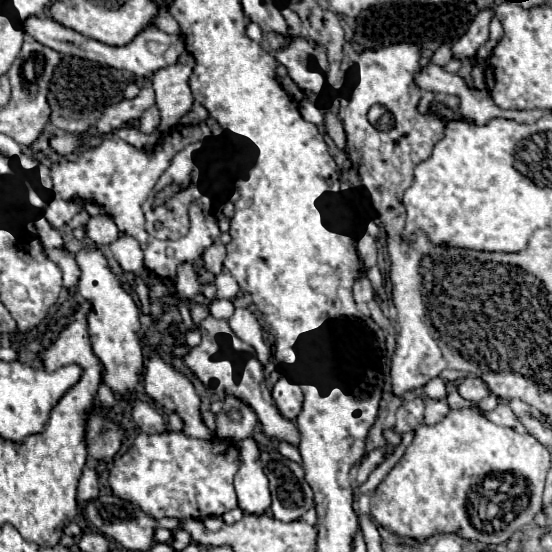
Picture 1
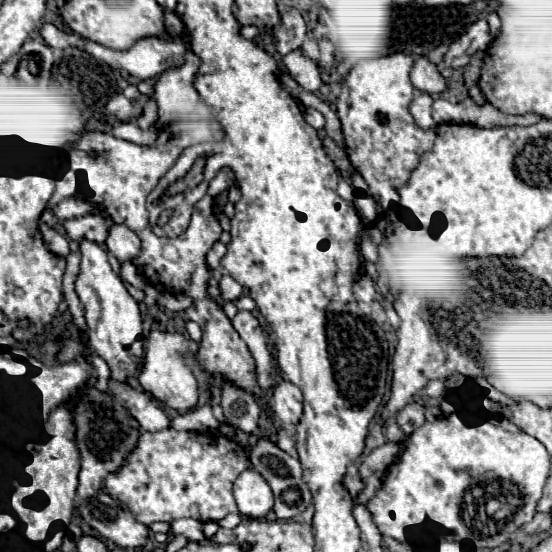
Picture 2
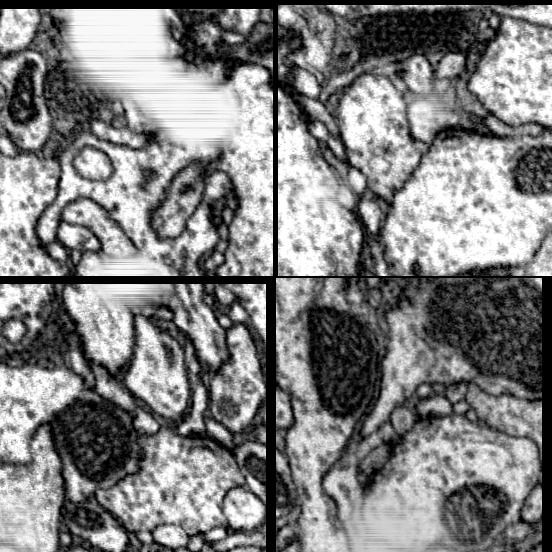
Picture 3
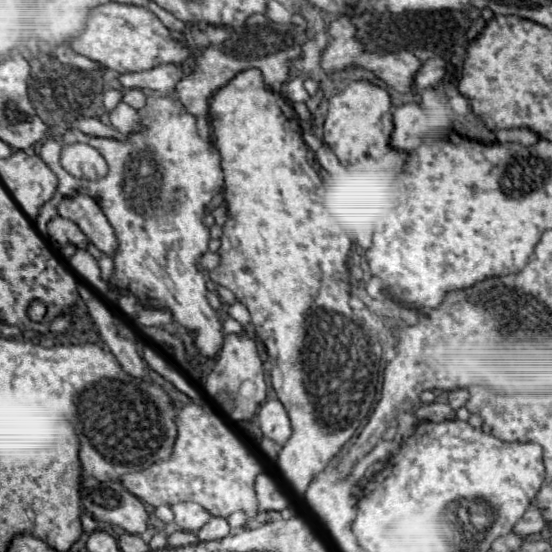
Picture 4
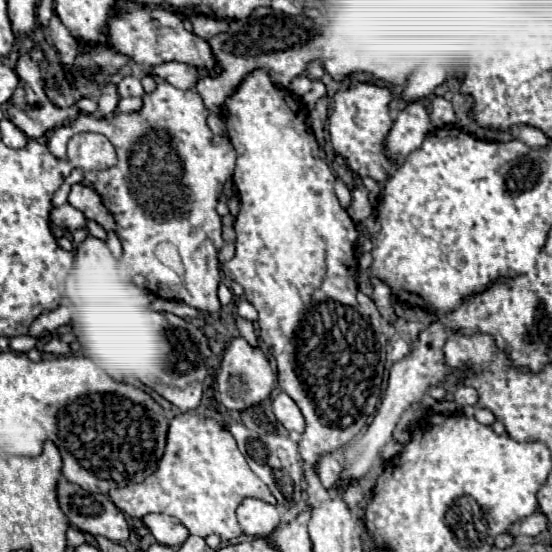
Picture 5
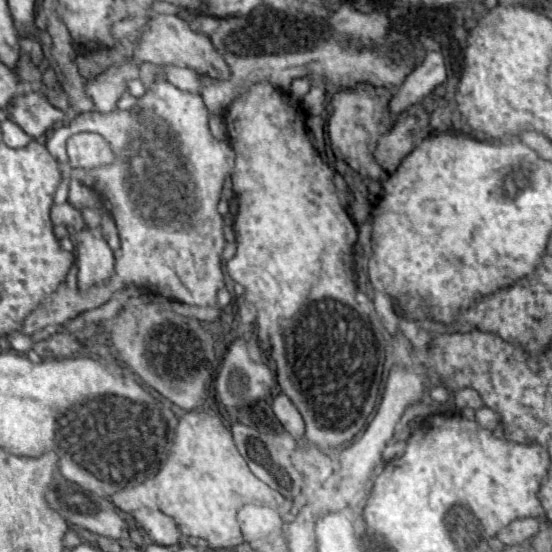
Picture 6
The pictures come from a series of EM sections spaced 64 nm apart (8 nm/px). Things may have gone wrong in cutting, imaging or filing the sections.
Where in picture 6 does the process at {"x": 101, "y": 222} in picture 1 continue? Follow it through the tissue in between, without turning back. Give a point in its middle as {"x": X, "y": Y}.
{"x": 61, "y": 214}

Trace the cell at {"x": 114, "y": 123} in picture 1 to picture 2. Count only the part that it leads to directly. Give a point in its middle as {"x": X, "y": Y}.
{"x": 121, "y": 108}

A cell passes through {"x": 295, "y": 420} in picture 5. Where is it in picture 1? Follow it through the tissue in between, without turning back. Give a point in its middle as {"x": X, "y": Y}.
{"x": 288, "y": 397}

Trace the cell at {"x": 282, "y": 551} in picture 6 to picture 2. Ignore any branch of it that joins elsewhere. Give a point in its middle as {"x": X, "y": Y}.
{"x": 254, "y": 499}

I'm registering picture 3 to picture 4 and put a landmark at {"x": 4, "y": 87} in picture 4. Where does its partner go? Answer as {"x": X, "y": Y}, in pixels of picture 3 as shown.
{"x": 19, "y": 81}

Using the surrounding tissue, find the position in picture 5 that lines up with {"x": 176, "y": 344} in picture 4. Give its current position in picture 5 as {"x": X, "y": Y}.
{"x": 188, "y": 335}

